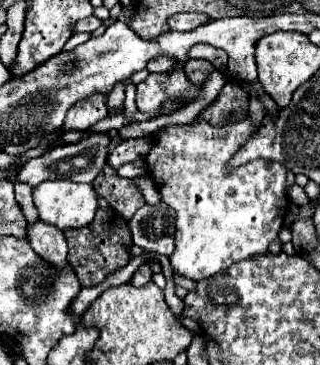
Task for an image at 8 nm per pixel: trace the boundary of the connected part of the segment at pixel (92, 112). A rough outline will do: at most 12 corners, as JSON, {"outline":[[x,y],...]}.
{"outline":[[91,95],[67,111],[63,127],[85,131],[107,117],[107,95]]}

